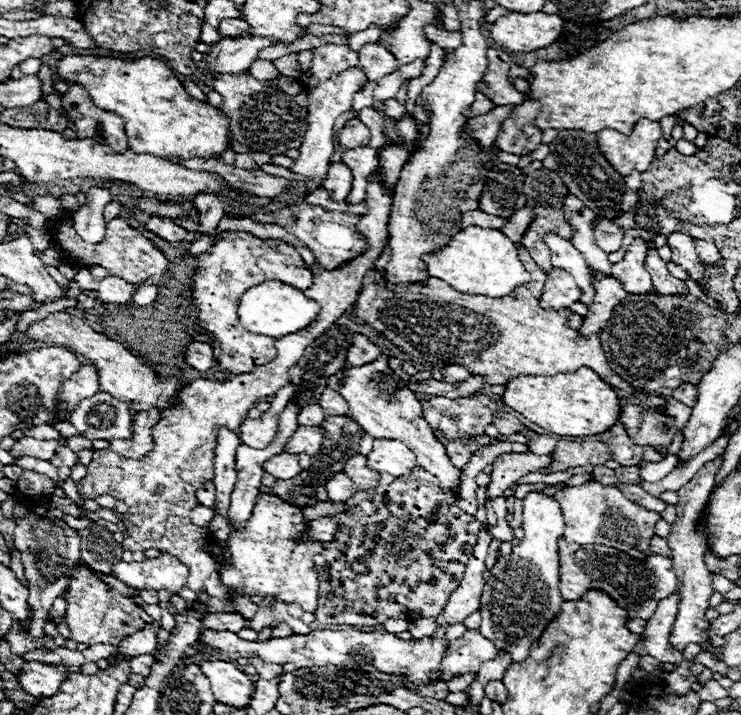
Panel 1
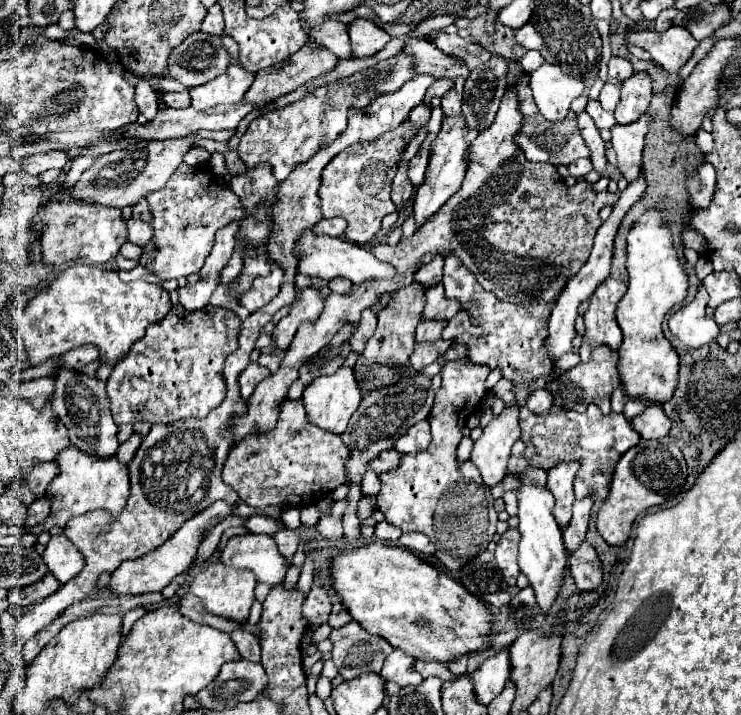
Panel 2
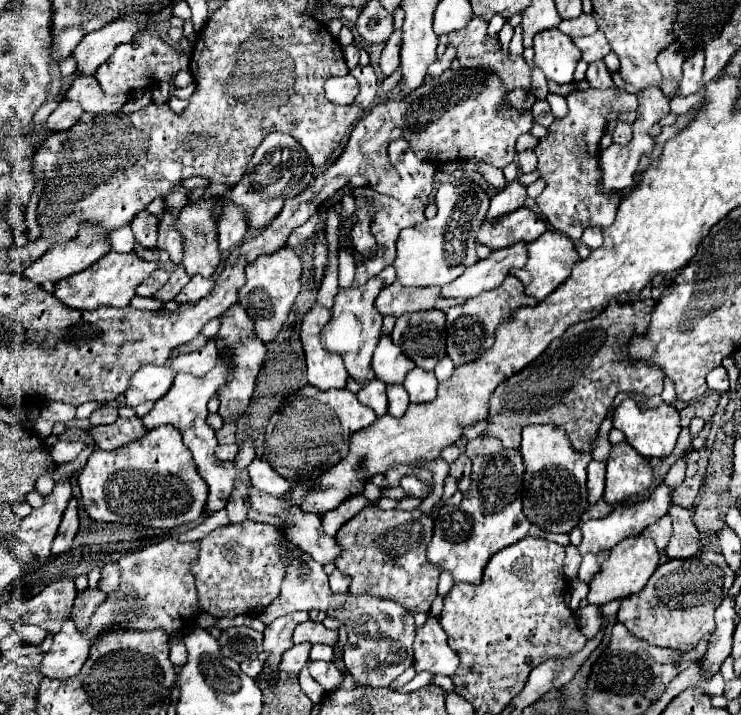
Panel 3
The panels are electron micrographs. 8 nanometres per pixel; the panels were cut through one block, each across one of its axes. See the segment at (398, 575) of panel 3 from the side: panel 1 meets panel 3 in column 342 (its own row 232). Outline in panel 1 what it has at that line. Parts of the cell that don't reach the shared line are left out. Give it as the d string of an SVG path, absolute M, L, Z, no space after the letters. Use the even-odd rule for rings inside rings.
M540 168L536 172L532 172L526 180L524 180L524 194L526 194L526 206L532 208L534 212L534 220L532 224L528 226L528 230L524 232L520 244L524 248L528 248L530 256L536 260L536 264L540 264L540 268L548 274L554 266L550 264L550 248L544 244L544 236L548 232L552 234L558 234L558 236L564 236L566 240L572 238L572 226L566 222L564 218L564 196L568 196L568 188L564 186L564 182L560 180L560 176L548 168Z

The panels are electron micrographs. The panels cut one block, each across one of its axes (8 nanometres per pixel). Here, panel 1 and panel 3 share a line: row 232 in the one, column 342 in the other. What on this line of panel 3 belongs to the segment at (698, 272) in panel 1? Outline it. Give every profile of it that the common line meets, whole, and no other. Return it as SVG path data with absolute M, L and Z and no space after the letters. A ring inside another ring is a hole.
M310 662L310 676L324 686L326 692L334 692L344 682L344 672L334 662Z

